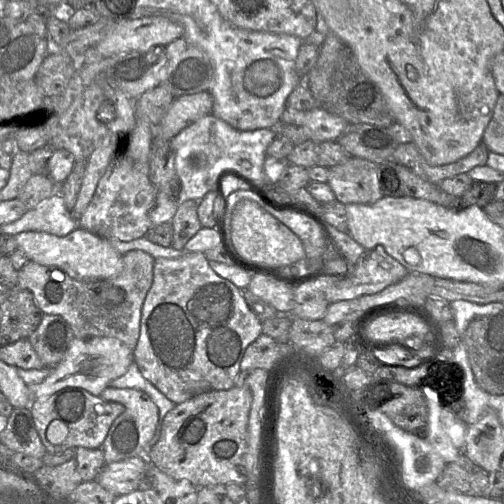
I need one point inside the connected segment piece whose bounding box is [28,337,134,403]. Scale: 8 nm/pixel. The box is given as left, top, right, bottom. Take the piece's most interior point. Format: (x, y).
(92, 364)

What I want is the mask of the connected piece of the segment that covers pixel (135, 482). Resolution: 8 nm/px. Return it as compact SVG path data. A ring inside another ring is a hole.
M138 456L106 464L96 480L116 497L129 494L138 490L147 461L146 456Z

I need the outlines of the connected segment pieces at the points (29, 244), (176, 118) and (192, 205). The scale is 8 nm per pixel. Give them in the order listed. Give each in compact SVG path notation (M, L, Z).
M82 227L60 237L46 232L26 231L13 236L17 249L25 253L28 260L40 265L57 268L76 280L101 280L116 277L123 269L120 255L104 237Z
M208 91L176 97L158 126L155 136L171 140L182 129L212 112L213 98Z
M185 200L178 204L177 210L171 220L173 227L173 240L171 247L183 250L186 243L202 227L197 215L198 202Z

